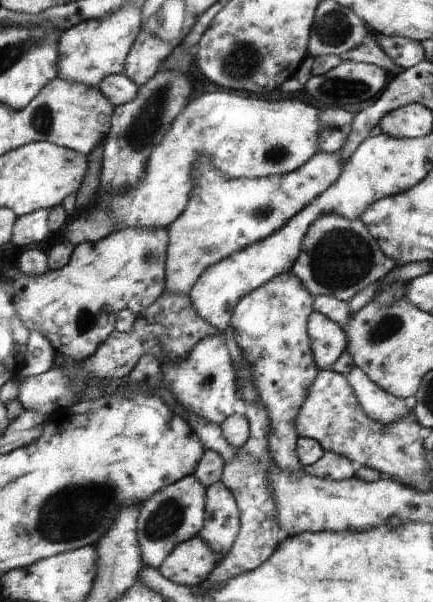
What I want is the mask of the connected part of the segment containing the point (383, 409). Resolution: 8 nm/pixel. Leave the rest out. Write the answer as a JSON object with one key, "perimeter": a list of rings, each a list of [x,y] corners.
{"perimeter":[[[354,367],[346,374],[353,392],[361,401],[361,406],[374,421],[389,424],[403,419],[408,414],[405,399],[393,396],[373,382],[364,369]]]}

